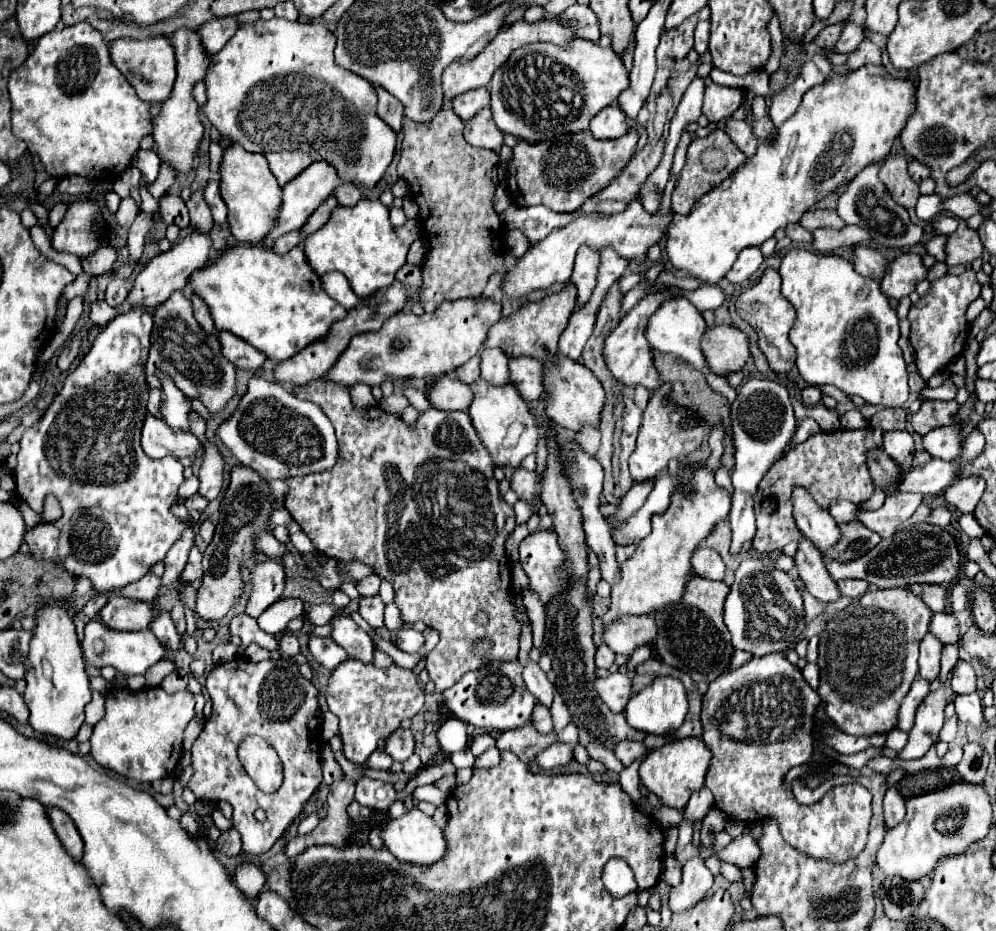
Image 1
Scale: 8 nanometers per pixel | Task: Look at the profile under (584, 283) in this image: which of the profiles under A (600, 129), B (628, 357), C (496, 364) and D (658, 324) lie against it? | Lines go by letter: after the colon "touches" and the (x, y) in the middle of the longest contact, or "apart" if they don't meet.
A: apart
B: apart
C: apart
D: apart

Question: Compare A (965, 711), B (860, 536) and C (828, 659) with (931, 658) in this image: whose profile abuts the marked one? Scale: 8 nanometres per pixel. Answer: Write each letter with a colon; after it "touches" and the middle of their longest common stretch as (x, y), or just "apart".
A: apart
B: apart
C: touches (918, 651)

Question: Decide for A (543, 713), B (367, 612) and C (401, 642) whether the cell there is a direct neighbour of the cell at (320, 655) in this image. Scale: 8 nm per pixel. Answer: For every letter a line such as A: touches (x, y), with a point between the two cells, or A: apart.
A: apart
B: apart
C: apart

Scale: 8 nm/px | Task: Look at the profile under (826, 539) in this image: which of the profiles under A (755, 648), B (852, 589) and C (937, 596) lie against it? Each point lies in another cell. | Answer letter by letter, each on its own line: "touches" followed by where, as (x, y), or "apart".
A: apart
B: apart
C: apart

